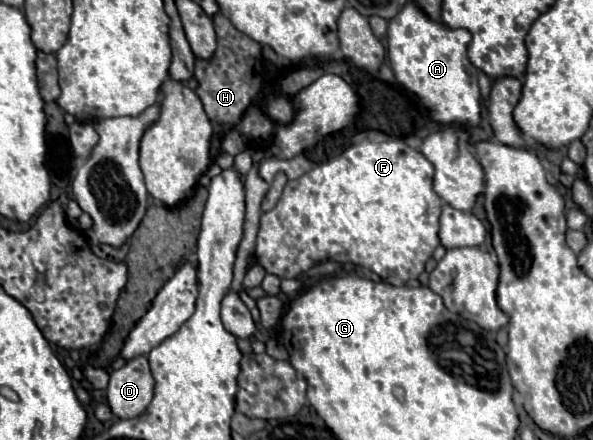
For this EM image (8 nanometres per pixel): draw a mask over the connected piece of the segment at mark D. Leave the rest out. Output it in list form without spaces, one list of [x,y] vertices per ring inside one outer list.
[[[145,356],[129,360],[123,368],[111,374],[107,386],[107,402],[113,414],[121,420],[137,418],[145,412],[153,398],[155,380]]]

